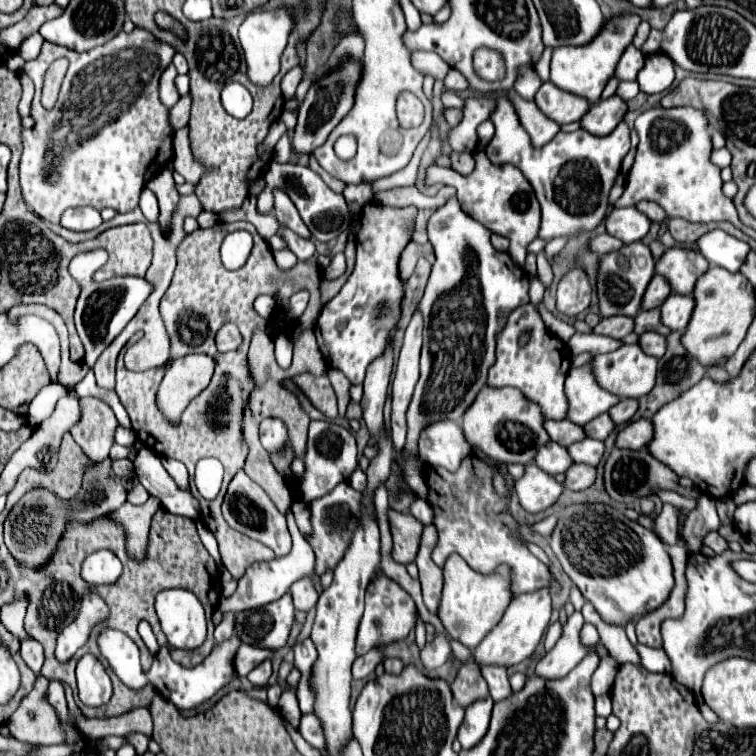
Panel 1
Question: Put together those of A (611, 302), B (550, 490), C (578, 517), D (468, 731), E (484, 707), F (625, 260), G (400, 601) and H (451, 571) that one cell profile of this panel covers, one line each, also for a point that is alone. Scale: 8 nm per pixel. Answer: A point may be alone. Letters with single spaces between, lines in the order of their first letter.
A F
B
C
D E
G
H

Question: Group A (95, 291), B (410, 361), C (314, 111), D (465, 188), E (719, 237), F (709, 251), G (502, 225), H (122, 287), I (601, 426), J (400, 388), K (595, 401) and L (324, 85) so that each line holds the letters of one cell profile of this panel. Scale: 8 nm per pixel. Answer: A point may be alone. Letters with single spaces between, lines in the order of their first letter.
A H
B J
C L
D G
E F
I
K

